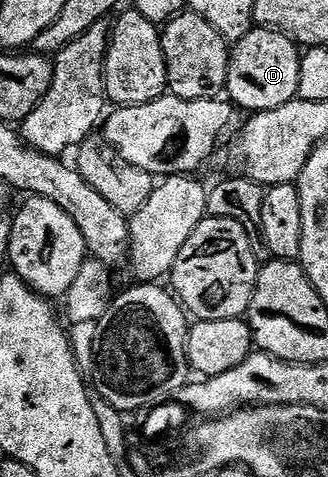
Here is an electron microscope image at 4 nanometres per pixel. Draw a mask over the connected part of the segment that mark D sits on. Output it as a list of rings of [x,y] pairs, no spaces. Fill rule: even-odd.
[[[255,26],[231,48],[226,95],[236,109],[244,108],[247,114],[268,112],[298,97],[300,78],[300,45],[281,31]]]

